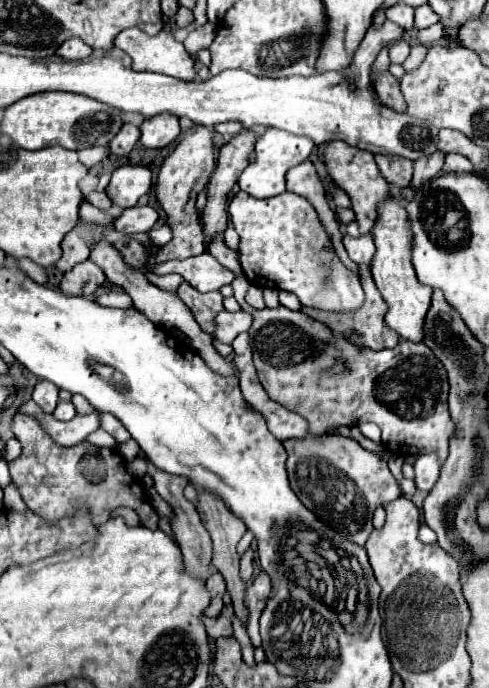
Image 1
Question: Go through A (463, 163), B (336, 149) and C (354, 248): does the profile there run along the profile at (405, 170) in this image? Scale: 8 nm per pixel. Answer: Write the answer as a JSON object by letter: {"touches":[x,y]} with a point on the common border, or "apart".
{"A":"apart","B":{"touches":[379,173]},"C":"apart"}

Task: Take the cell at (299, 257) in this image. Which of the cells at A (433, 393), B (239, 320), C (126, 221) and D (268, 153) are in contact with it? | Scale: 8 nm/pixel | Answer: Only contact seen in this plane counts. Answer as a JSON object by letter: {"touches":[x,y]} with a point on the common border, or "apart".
{"A":{"touches":[247,278]},"B":"apart","C":"apart","D":{"touches":[260,198]}}

